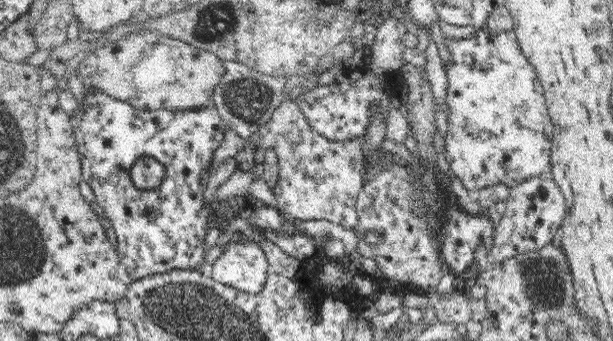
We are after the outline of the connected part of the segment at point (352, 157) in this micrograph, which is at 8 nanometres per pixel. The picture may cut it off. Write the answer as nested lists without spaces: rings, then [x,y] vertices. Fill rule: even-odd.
[[[287,91],[270,120],[265,125],[259,126],[257,145],[260,152],[266,148],[274,148],[279,158],[279,179],[273,188],[273,193],[276,195],[277,208],[281,212],[295,220],[328,220],[328,222],[341,224],[346,229],[354,226],[357,216],[355,202],[365,183],[364,140],[352,139],[334,142],[319,135],[307,123],[302,109],[298,106],[297,99],[292,99]]]

